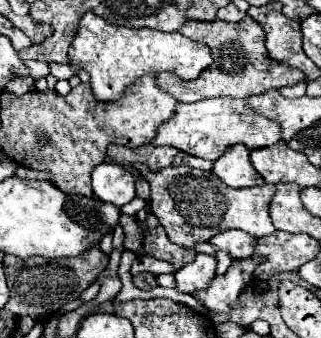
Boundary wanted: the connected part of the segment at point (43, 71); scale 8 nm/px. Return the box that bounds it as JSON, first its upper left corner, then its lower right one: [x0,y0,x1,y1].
[25,60,49,80]

